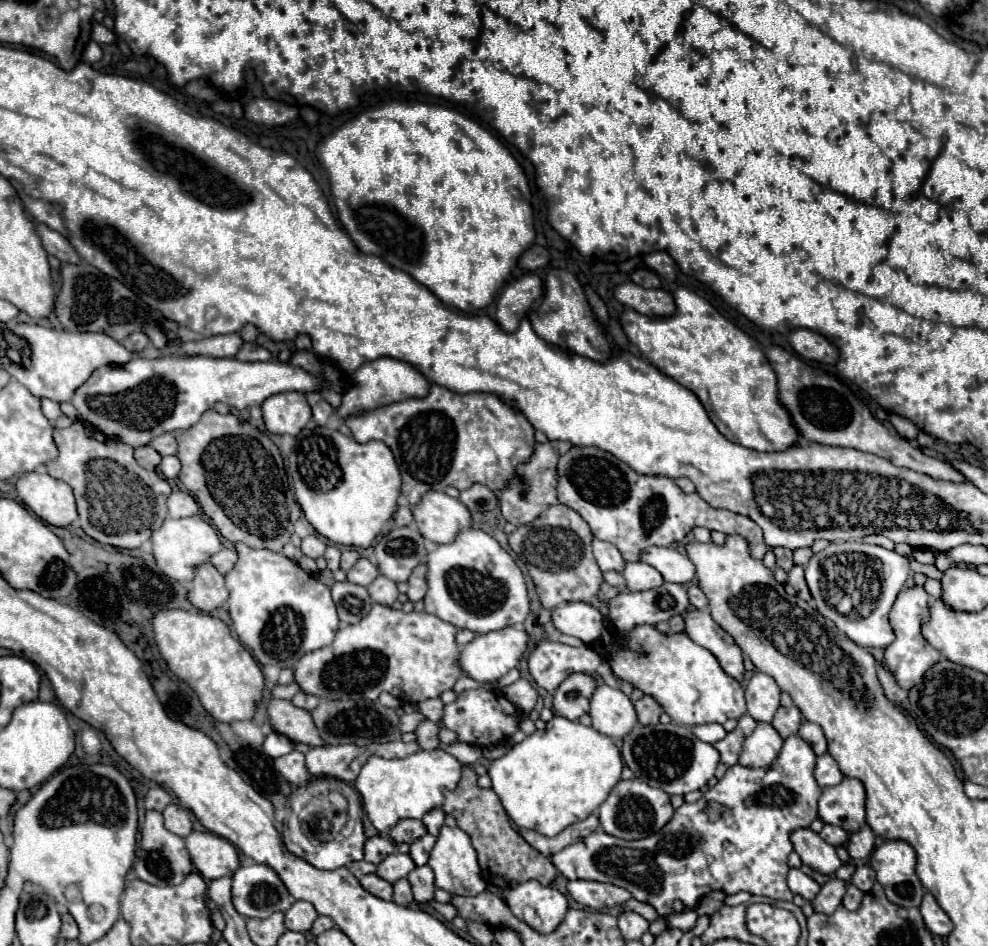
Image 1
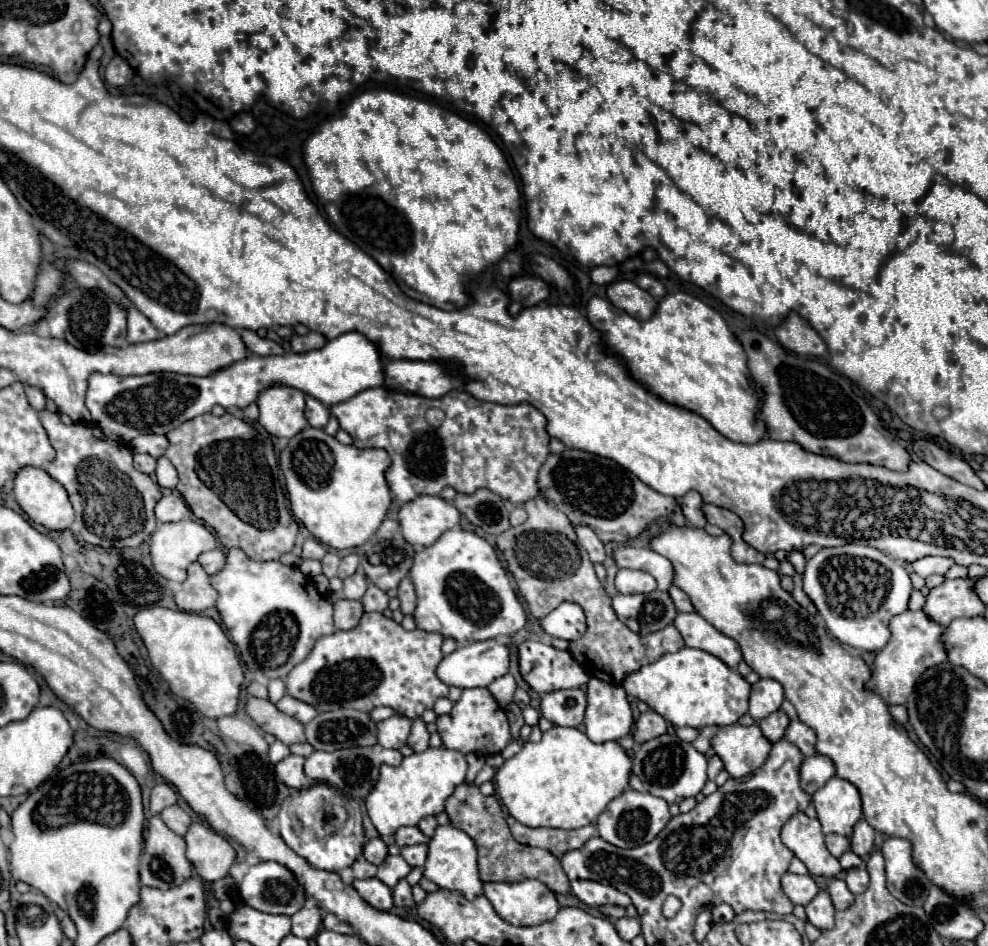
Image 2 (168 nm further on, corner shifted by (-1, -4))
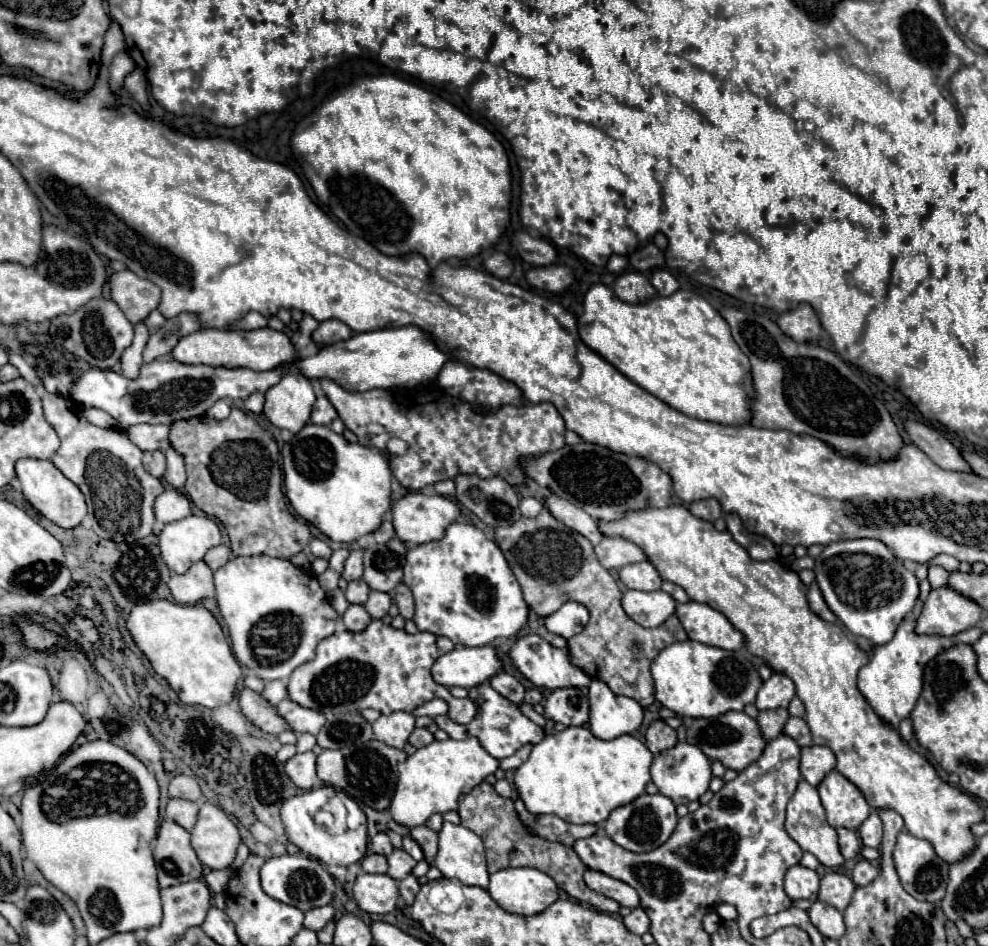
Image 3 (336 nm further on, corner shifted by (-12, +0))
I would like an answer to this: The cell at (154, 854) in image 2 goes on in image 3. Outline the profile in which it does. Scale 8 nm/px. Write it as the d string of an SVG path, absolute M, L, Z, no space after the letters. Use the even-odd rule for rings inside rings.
M164 819L160 825L154 843L154 861L160 887L202 877L202 863L190 845L190 833L170 819Z

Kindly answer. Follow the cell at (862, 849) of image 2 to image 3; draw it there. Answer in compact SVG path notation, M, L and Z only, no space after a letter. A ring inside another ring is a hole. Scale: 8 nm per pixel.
M872 811L870 817L860 825L858 833L860 833L864 845L876 847L876 849L880 847L880 843L882 843L882 821L880 821L876 811Z

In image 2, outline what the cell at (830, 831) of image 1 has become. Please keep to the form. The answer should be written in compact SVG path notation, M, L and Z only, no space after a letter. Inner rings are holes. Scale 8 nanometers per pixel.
M827 835L825 843L827 843L827 849L831 851L831 855L837 859L849 849L849 839L843 835Z

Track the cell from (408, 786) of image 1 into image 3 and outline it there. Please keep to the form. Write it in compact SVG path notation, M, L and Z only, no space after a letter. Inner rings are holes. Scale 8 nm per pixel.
M446 739L434 741L426 747L416 749L404 763L398 767L398 785L388 807L392 819L406 827L424 825L430 815L446 813L458 809L458 797L472 791L472 787L480 785L488 775L492 775L500 767L500 761L494 759L488 751L484 751L478 739Z

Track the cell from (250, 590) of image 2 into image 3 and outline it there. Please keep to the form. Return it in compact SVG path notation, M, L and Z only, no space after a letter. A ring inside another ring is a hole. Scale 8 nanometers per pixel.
M234 557L224 567L214 573L216 585L216 601L220 613L228 625L228 633L232 639L232 649L240 665L252 669L260 679L286 681L296 667L308 663L314 657L316 645L330 637L336 629L340 615L330 605L326 591L320 587L314 573L308 569L292 565L288 559L274 557Z

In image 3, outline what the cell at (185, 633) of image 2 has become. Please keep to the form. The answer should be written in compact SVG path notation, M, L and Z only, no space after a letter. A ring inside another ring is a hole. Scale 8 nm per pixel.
M148 601L136 605L126 621L134 643L150 659L154 671L162 675L186 705L216 709L234 699L242 669L216 617L202 605L180 605L172 601Z

